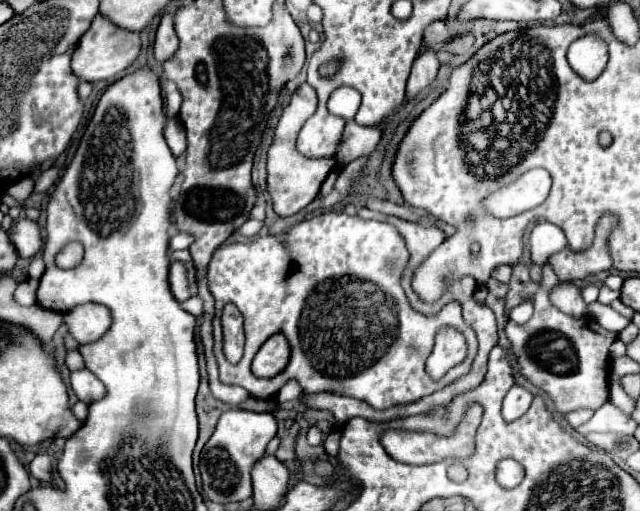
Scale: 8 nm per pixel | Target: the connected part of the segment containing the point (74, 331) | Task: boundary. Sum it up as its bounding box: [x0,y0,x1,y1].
[63,304,111,344]

